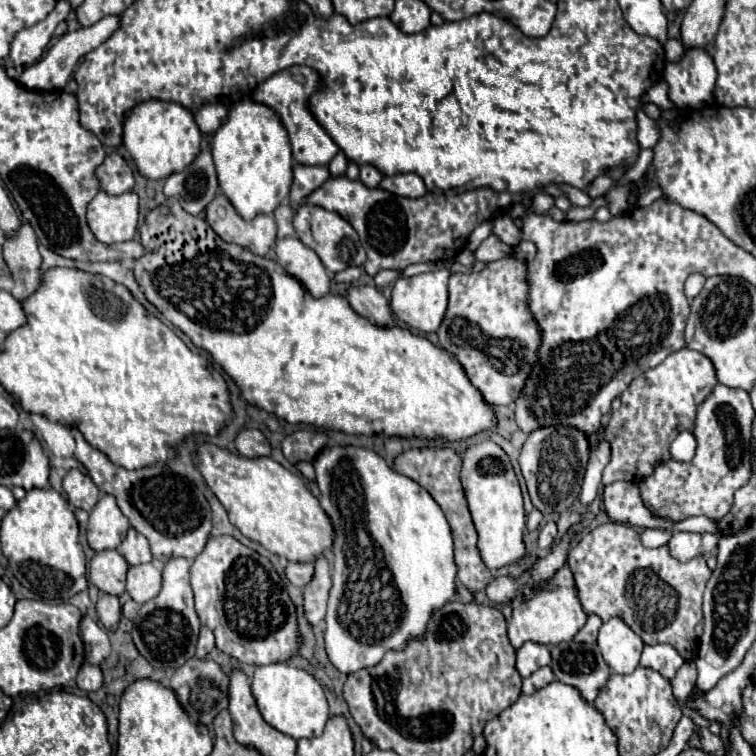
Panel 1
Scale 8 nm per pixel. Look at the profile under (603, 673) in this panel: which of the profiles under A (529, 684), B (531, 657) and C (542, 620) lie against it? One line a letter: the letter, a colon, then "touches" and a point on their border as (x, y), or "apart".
A: touches (552, 672)
B: touches (550, 656)
C: touches (561, 641)

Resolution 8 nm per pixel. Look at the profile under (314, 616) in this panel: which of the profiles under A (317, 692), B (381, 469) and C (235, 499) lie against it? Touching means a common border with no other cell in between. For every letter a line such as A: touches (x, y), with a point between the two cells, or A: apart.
A: apart
B: touches (328, 593)
C: touches (319, 556)

